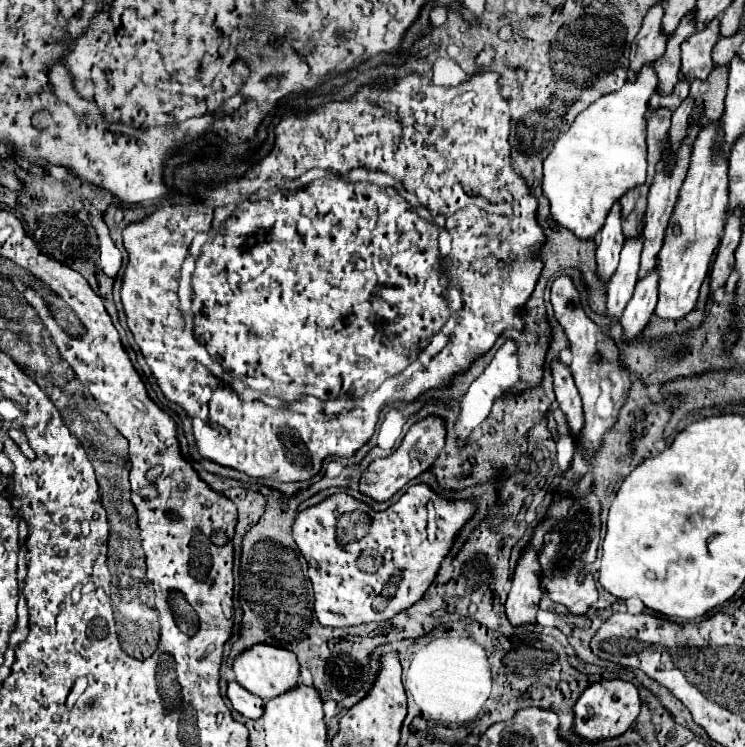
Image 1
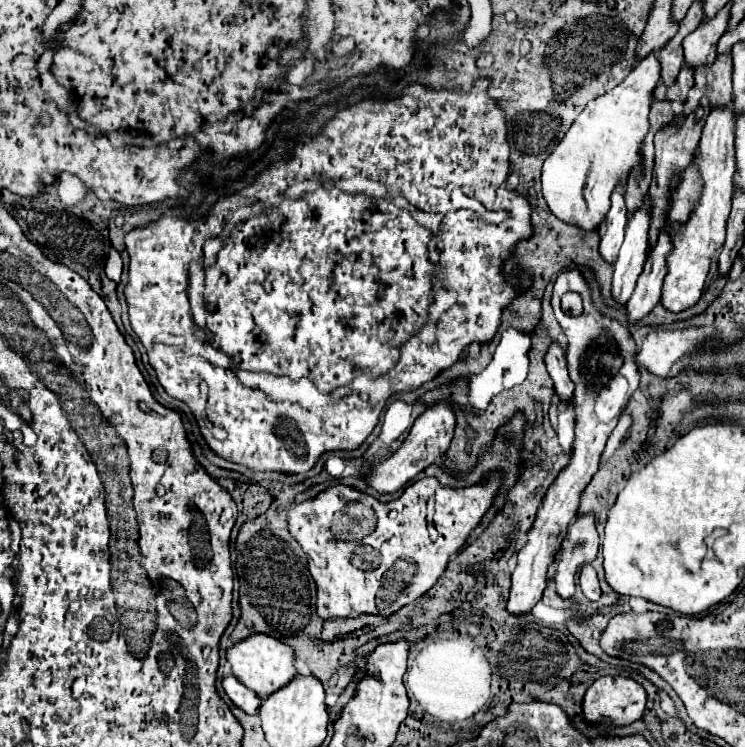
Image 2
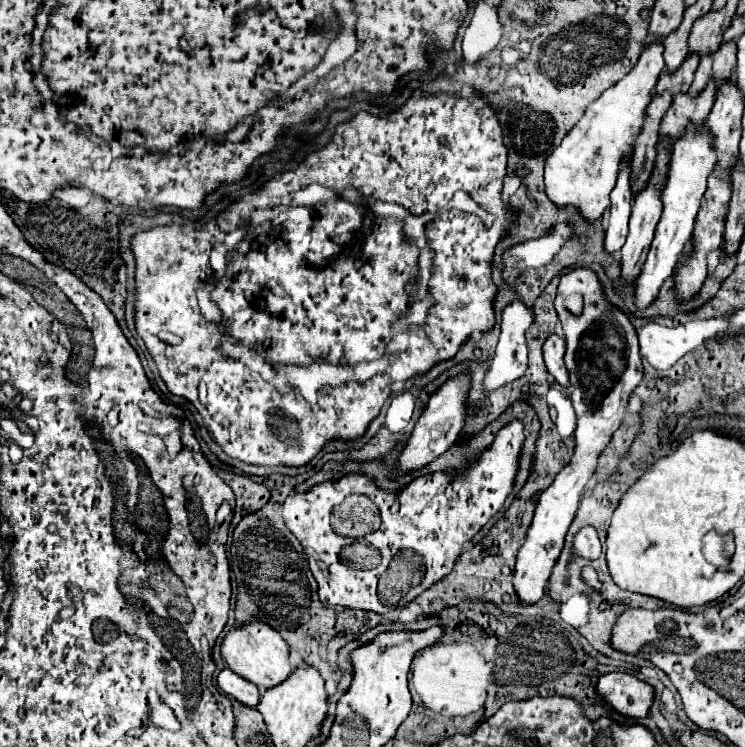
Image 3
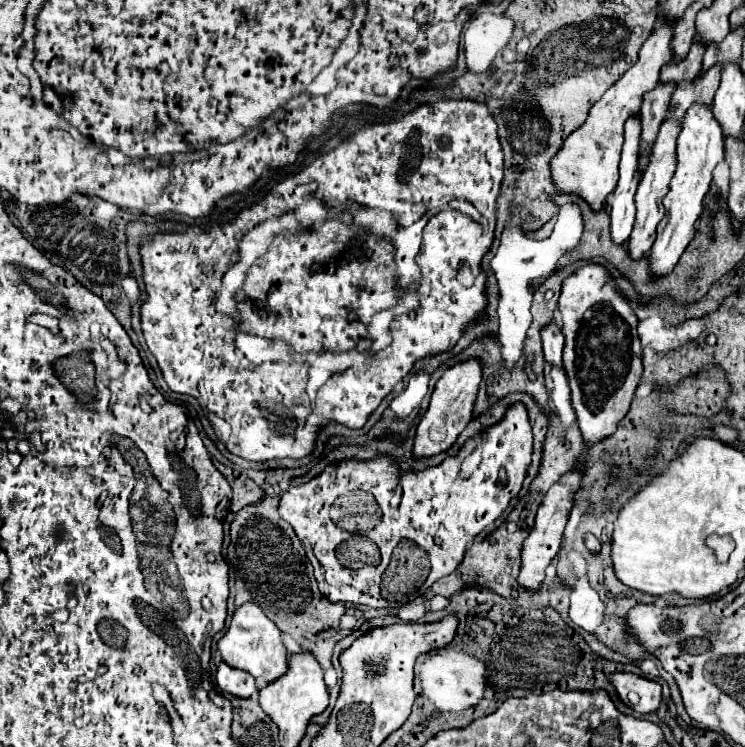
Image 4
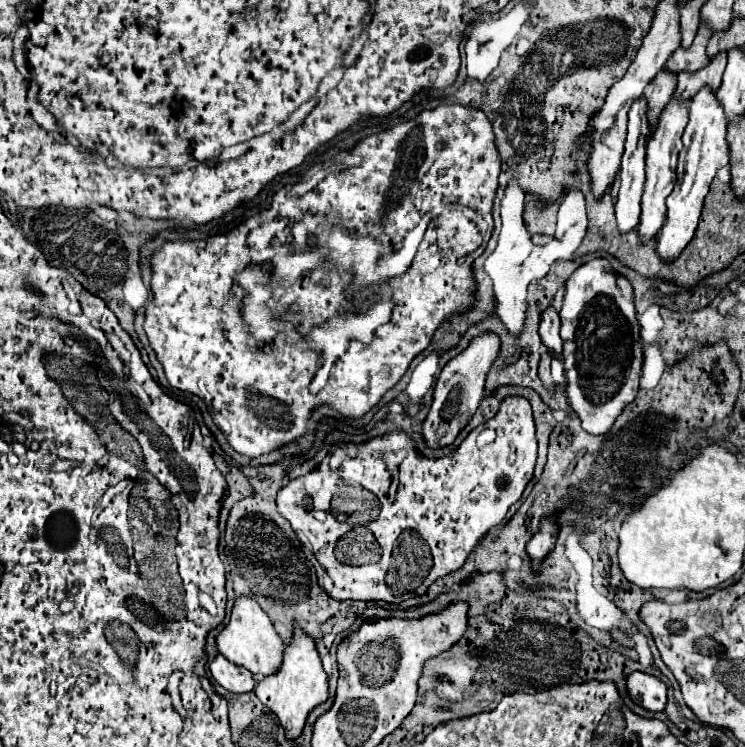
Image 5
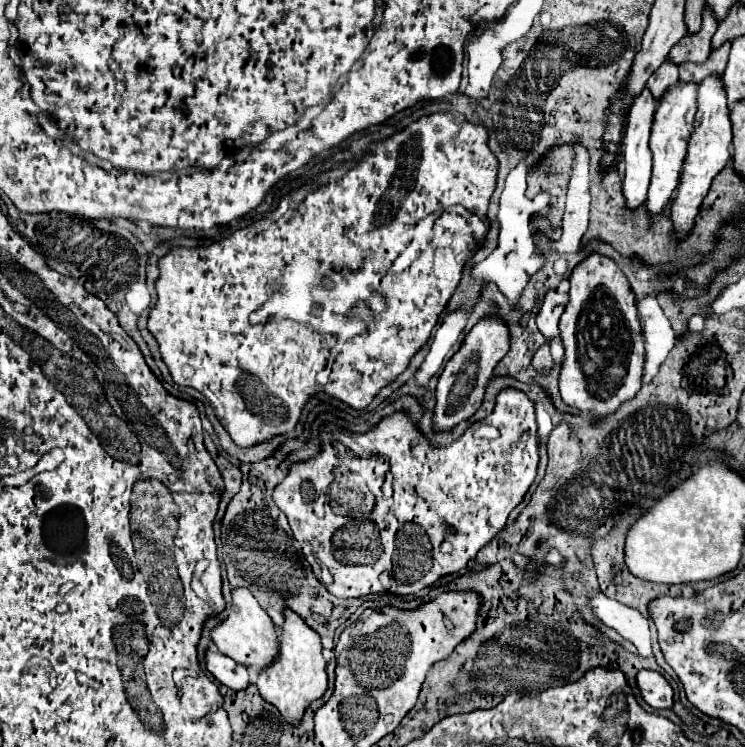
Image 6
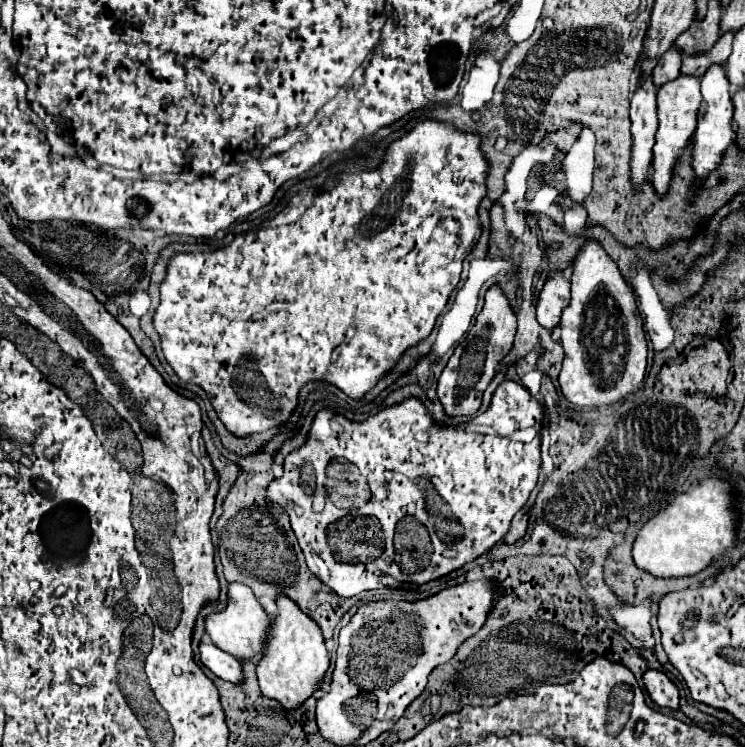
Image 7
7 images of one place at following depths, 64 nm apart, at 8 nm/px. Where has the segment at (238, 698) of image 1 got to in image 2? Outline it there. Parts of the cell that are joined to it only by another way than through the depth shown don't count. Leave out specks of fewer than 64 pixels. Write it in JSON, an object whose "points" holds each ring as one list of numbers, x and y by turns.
{"points":[[228,676,222,680,224,692,228,694,228,698,232,700,234,706,238,706,240,710,244,710,246,714,258,714,260,708,260,698,256,692,248,690,242,682,238,682,236,676]]}

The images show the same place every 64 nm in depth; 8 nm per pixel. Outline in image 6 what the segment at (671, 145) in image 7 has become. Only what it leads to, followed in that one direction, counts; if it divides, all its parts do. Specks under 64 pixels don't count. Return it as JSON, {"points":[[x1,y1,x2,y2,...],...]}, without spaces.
{"points":[[678,82,668,94,664,94,664,102,658,102,654,114,654,126,650,136,650,152,652,152,652,178,648,188,648,198,644,202,650,218,658,216,672,198,672,192,678,186,680,178,680,162,684,160,684,150,688,144,688,130,692,130,692,118,696,114,696,84]]}

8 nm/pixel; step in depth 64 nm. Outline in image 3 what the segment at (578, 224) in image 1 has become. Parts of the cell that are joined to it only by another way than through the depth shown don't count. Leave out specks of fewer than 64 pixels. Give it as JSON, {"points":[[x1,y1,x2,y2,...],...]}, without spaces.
{"points":[[662,42,660,46,648,46,648,50,642,50,638,64,584,110,584,116,546,158,544,192,556,208,574,206,586,222,596,222,602,218,608,208,608,196,616,186,620,162,624,158,632,158,634,140,642,132,646,108,664,70,662,50]]}

